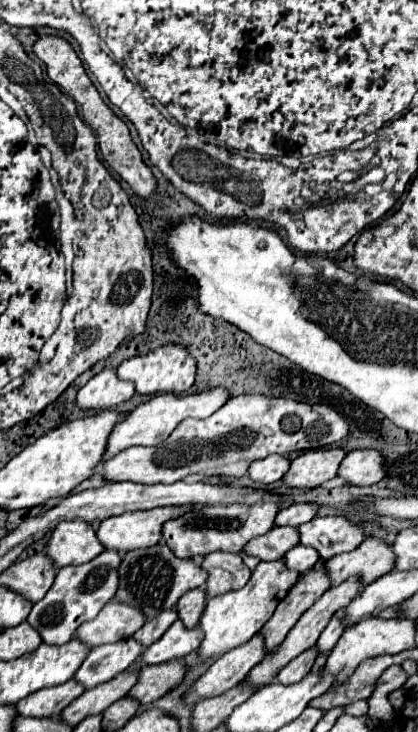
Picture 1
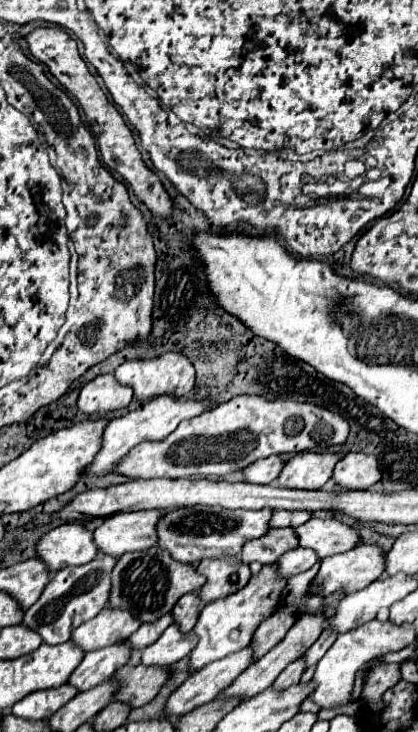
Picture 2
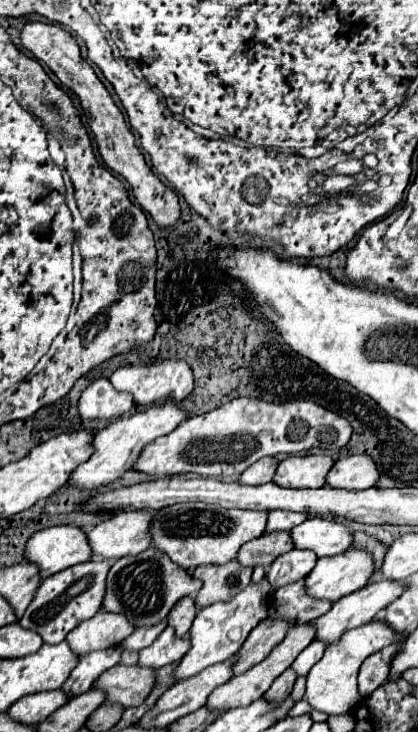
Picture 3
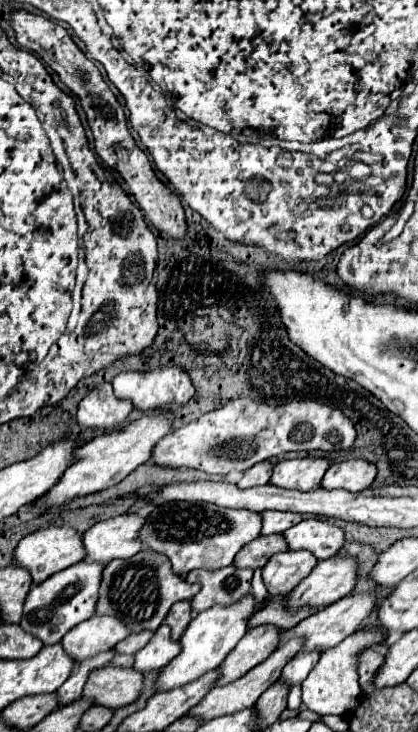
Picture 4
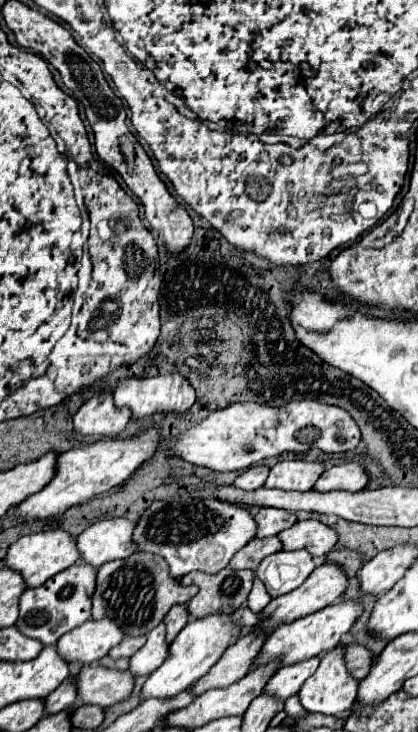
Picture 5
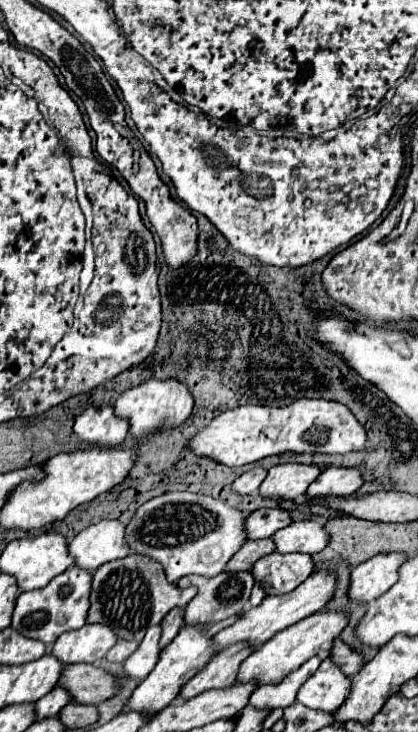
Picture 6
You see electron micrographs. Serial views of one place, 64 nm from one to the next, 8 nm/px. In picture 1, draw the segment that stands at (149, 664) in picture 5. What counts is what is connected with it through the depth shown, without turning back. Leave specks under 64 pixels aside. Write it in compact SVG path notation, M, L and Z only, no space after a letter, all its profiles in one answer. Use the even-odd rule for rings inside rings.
M176 620L166 634L146 648L142 654L144 664L162 664L174 658L184 658L186 654L198 650L202 642L202 632L198 628L186 628L180 620Z

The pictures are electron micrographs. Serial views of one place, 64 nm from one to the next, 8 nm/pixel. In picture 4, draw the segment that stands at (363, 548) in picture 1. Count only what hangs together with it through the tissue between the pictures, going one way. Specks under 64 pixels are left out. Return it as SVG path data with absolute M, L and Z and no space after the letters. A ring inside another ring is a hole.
M334 556L320 560L312 574L306 576L290 594L288 606L330 606L332 602L348 596L358 580L358 558Z

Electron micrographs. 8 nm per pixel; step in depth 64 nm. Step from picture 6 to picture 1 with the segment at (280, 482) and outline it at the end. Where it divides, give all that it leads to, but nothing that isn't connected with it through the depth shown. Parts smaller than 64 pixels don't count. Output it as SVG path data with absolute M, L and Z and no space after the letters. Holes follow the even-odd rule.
M344 448L310 450L292 460L290 470L282 478L288 488L316 488L334 478L340 462L344 460Z

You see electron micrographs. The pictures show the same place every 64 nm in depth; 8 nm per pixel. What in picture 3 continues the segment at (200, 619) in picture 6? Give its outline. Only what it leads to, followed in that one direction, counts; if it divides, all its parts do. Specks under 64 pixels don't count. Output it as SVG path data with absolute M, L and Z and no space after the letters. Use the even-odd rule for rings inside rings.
M236 560L222 566L198 566L194 570L194 578L200 578L204 586L196 596L196 604L204 608L214 602L234 598L250 584L250 576L252 568L246 568Z

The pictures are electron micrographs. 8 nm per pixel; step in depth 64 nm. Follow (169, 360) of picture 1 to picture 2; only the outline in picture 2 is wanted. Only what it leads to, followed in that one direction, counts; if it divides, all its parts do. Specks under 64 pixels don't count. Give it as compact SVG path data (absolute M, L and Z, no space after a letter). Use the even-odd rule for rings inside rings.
M166 352L166 354L160 354L158 358L150 358L150 360L126 360L124 364L120 364L116 368L114 376L120 384L128 384L134 390L134 396L138 400L148 400L148 398L162 396L162 394L184 396L194 386L194 366L180 352Z

